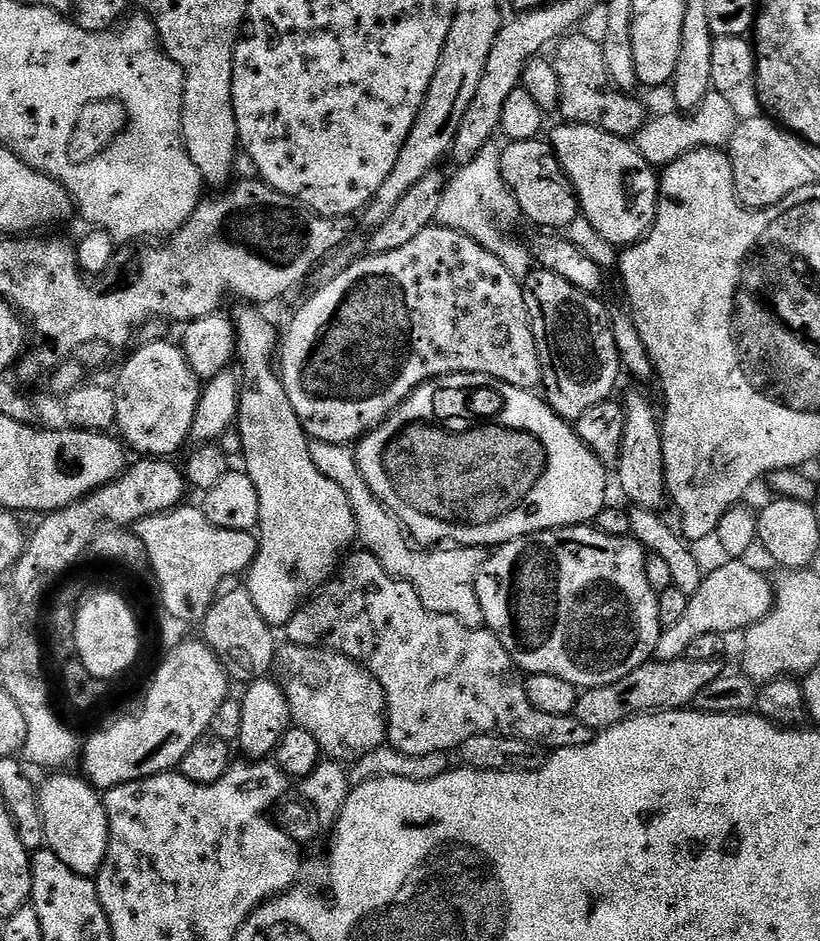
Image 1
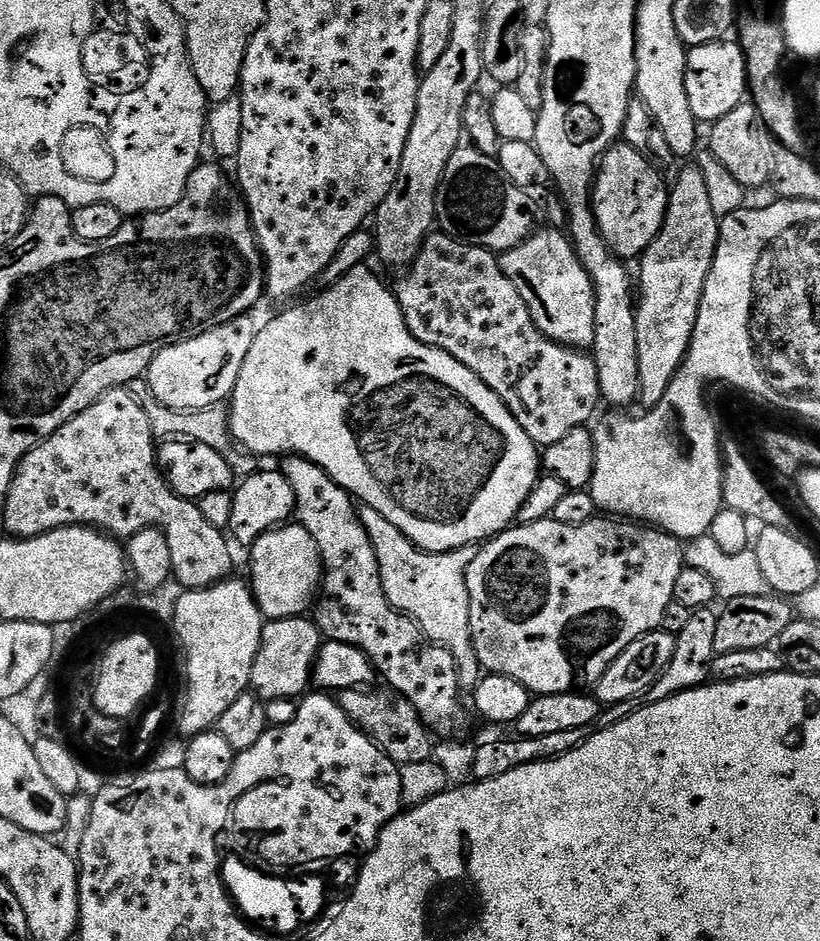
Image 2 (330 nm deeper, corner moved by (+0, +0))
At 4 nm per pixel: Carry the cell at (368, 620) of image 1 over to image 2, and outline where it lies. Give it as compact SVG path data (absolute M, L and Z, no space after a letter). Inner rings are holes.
M293 454L283 457L282 464L286 482L290 482L290 490L294 490L295 519L308 531L310 538L314 538L320 551L322 587L314 604L314 612L316 608L314 619L321 637L333 644L349 644L350 647L356 647L372 662L379 679L384 679L388 683L385 685L391 691L399 692L401 696L407 698L410 706L414 706L414 710L418 710L420 721L424 723L425 728L431 730L437 737L440 735L440 738L455 737L457 735L455 732L464 724L464 704L460 701L462 689L454 658L443 646L433 644L421 632L415 620L388 605L382 586L376 547L370 542L362 526L357 501L345 488L338 486L338 482L334 482L334 478L326 474L326 470L322 470L304 456Z

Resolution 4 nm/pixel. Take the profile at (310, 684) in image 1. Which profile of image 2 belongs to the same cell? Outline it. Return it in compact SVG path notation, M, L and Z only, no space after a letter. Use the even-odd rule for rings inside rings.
M363 687L350 688L341 691L338 696L342 710L360 727L360 731L365 732L396 764L403 766L432 760L433 737L420 721L418 710L410 706L407 698L391 690L368 691L372 690L365 690Z

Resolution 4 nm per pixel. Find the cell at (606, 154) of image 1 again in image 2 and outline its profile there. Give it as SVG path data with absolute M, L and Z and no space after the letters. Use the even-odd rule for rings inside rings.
M617 142L605 152L600 159L592 195L592 212L596 215L596 224L600 227L600 233L608 243L615 255L621 258L639 258L654 242L654 238L660 232L660 227L664 221L664 215L668 209L669 189L666 187L665 177L656 171L650 162L646 162L644 155L638 150L634 150L630 145Z

